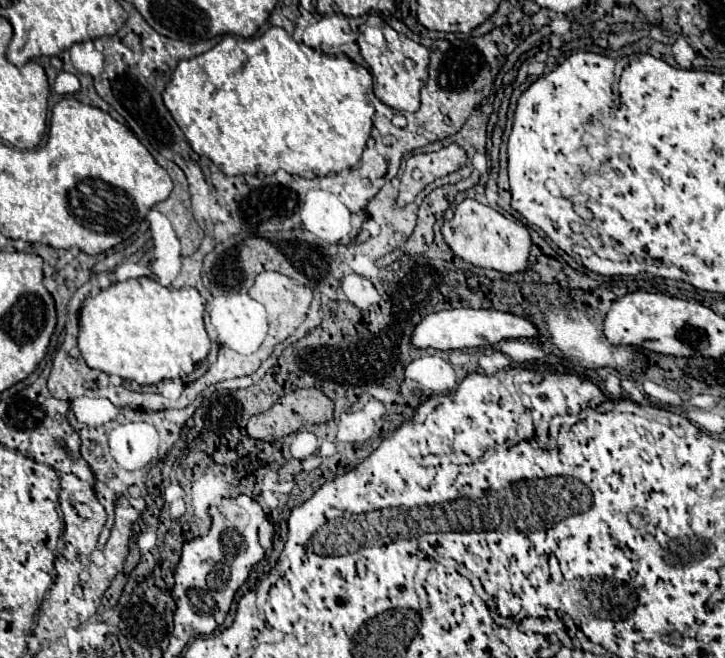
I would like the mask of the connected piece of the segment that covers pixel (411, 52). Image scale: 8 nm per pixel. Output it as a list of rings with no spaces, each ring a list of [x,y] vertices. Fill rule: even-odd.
[[[370,15],[360,27],[358,47],[366,59],[372,77],[374,77],[374,95],[396,111],[418,111],[420,109],[420,89],[428,81],[428,63],[430,51],[408,39],[406,35],[396,33],[380,15]]]

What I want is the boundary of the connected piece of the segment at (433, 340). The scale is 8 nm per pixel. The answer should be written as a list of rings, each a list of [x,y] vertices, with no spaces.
[[[446,309],[428,315],[422,319],[412,335],[414,347],[434,347],[440,351],[452,351],[452,349],[468,349],[476,347],[480,343],[480,337],[484,337],[488,343],[498,343],[502,339],[522,339],[522,337],[536,337],[538,329],[524,317],[518,317],[514,313],[494,311],[494,309]]]

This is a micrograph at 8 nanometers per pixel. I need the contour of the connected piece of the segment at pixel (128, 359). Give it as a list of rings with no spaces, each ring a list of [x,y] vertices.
[[[150,277],[112,283],[84,301],[80,309],[78,349],[90,369],[140,385],[184,377],[210,351],[210,337],[202,321],[204,307],[206,301],[194,287],[168,289]]]

